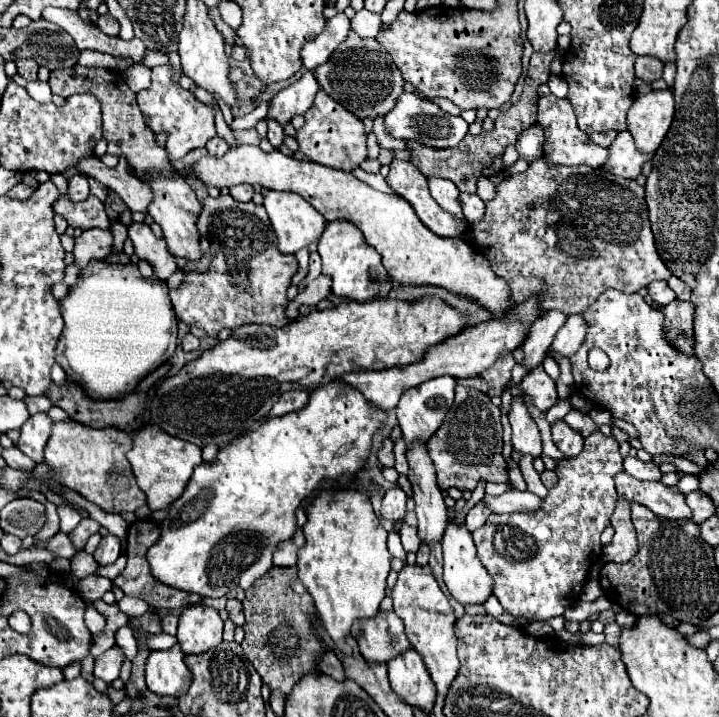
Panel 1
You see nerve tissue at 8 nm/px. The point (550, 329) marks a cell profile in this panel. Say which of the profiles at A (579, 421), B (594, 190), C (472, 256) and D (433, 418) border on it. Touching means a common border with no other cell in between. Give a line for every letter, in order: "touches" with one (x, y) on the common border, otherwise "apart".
A: apart
B: touches (556, 309)
C: apart
D: apart

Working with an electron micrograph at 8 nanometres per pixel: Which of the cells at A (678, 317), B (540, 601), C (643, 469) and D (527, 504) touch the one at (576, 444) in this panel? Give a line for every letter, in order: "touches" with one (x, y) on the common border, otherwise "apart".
A: apart
B: touches (580, 451)
C: apart
D: apart

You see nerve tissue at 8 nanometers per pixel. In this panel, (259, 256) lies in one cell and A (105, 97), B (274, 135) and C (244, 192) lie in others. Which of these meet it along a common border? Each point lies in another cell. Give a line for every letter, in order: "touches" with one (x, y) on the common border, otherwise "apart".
A: touches (197, 221)
B: apart
C: touches (238, 200)

